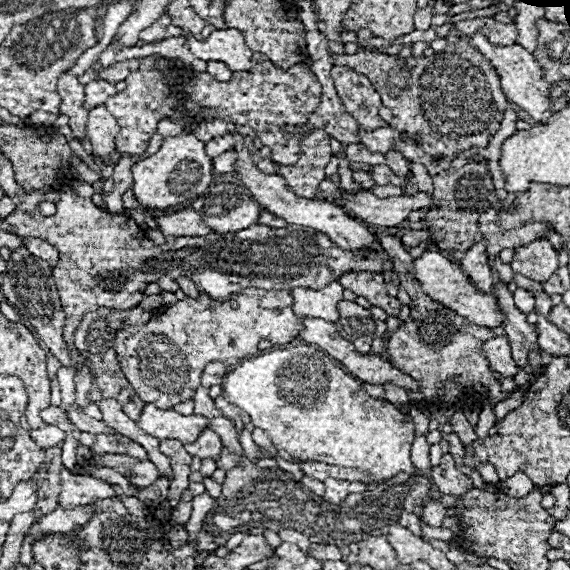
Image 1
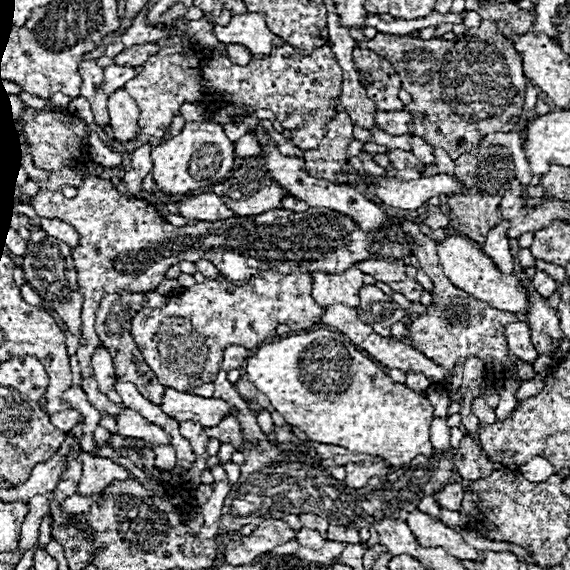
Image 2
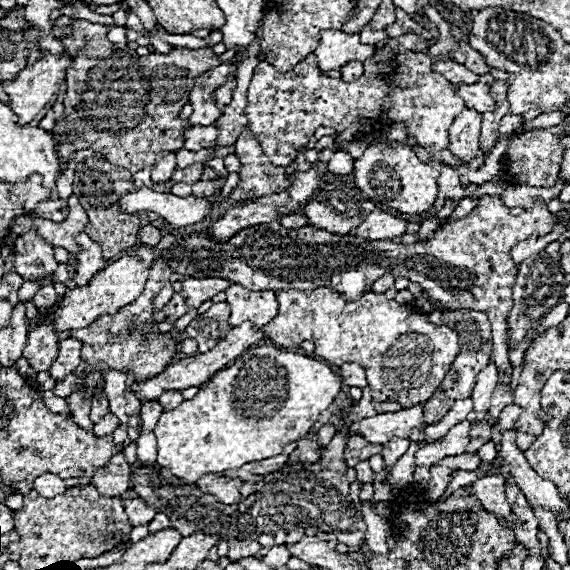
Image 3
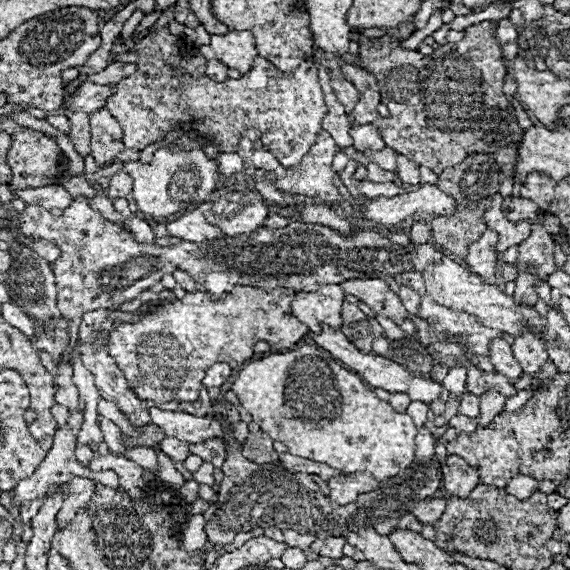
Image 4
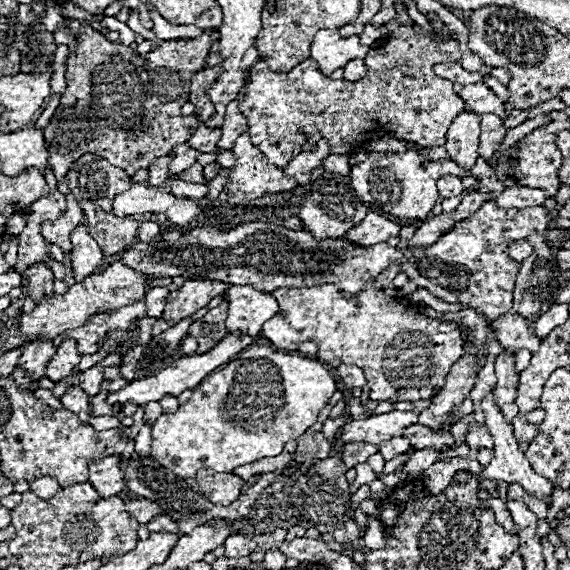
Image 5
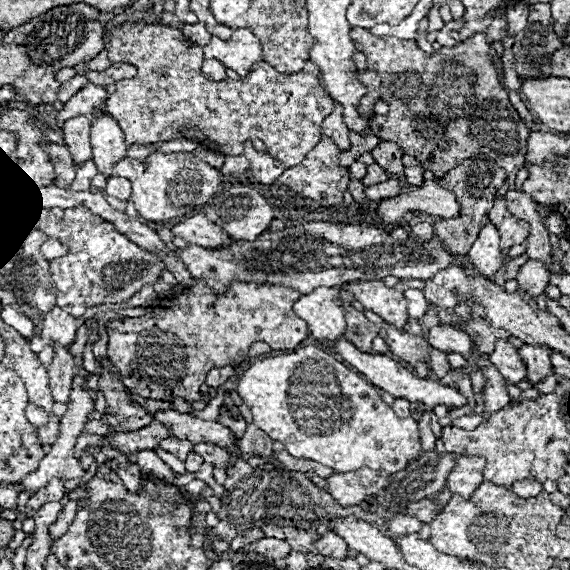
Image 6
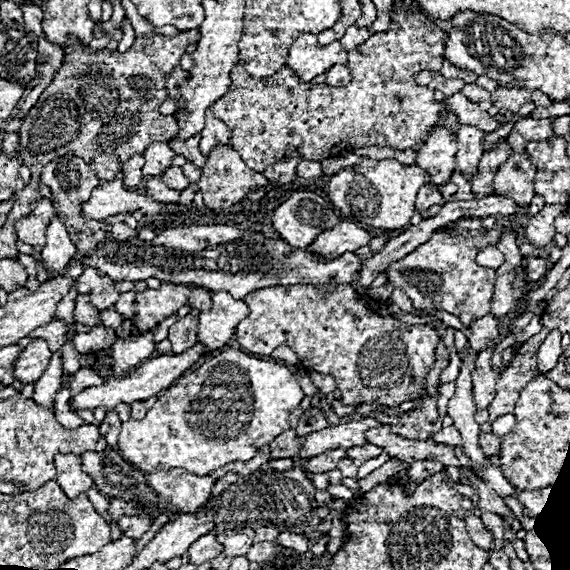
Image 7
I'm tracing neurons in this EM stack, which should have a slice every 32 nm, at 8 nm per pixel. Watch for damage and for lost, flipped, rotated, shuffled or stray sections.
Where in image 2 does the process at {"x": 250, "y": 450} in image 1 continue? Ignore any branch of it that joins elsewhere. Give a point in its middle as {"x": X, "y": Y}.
{"x": 265, "y": 420}

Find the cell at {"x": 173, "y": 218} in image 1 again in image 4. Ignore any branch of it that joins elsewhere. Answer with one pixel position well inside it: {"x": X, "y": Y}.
{"x": 193, "y": 227}

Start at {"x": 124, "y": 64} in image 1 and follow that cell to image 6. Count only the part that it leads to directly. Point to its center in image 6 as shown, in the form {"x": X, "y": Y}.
{"x": 122, "y": 71}

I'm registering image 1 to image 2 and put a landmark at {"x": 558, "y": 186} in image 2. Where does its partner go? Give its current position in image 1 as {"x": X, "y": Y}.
{"x": 538, "y": 201}

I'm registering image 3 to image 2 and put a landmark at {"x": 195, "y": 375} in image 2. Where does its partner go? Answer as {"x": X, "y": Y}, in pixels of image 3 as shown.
{"x": 393, "y": 392}

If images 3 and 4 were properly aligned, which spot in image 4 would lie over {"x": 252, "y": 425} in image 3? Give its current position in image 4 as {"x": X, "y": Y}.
{"x": 317, "y": 425}

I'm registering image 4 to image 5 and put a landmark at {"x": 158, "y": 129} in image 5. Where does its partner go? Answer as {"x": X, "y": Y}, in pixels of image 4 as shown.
{"x": 411, "y": 129}

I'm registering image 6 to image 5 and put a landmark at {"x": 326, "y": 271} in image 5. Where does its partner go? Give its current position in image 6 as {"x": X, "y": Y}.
{"x": 243, "y": 271}

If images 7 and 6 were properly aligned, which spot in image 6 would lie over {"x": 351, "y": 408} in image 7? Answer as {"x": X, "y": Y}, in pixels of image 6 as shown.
{"x": 190, "y": 402}

